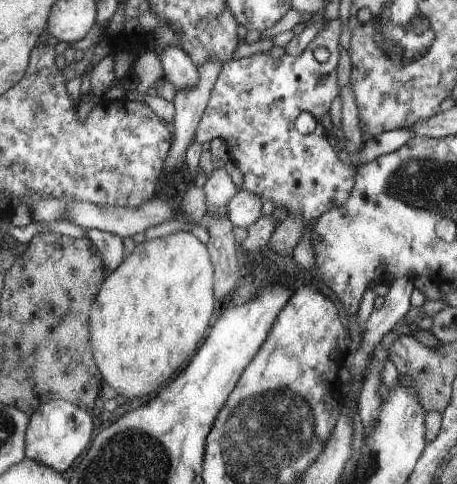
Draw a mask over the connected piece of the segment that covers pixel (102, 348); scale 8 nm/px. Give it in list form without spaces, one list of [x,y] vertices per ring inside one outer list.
[[[190,231],[174,232],[174,234],[168,234],[168,236],[162,236],[162,238],[145,240],[140,244],[136,244],[132,253],[128,254],[111,274],[106,275],[103,283],[100,284],[99,293],[96,296],[95,304],[92,304],[91,311],[92,354],[94,354],[96,368],[102,374],[104,382],[113,388],[116,394],[126,398],[126,400],[141,398],[151,392],[156,392],[156,388],[162,386],[180,368],[180,364],[194,354],[194,350],[198,348],[198,342],[204,338],[204,334],[208,330],[208,324],[210,324],[210,314],[214,312],[214,306],[212,306],[214,304],[214,300],[212,300],[212,288],[214,287],[212,283],[212,264],[210,264],[211,260],[208,260],[209,253],[206,252],[206,248],[207,246],[204,246],[202,242],[198,242],[198,238],[194,234],[190,234]]]

